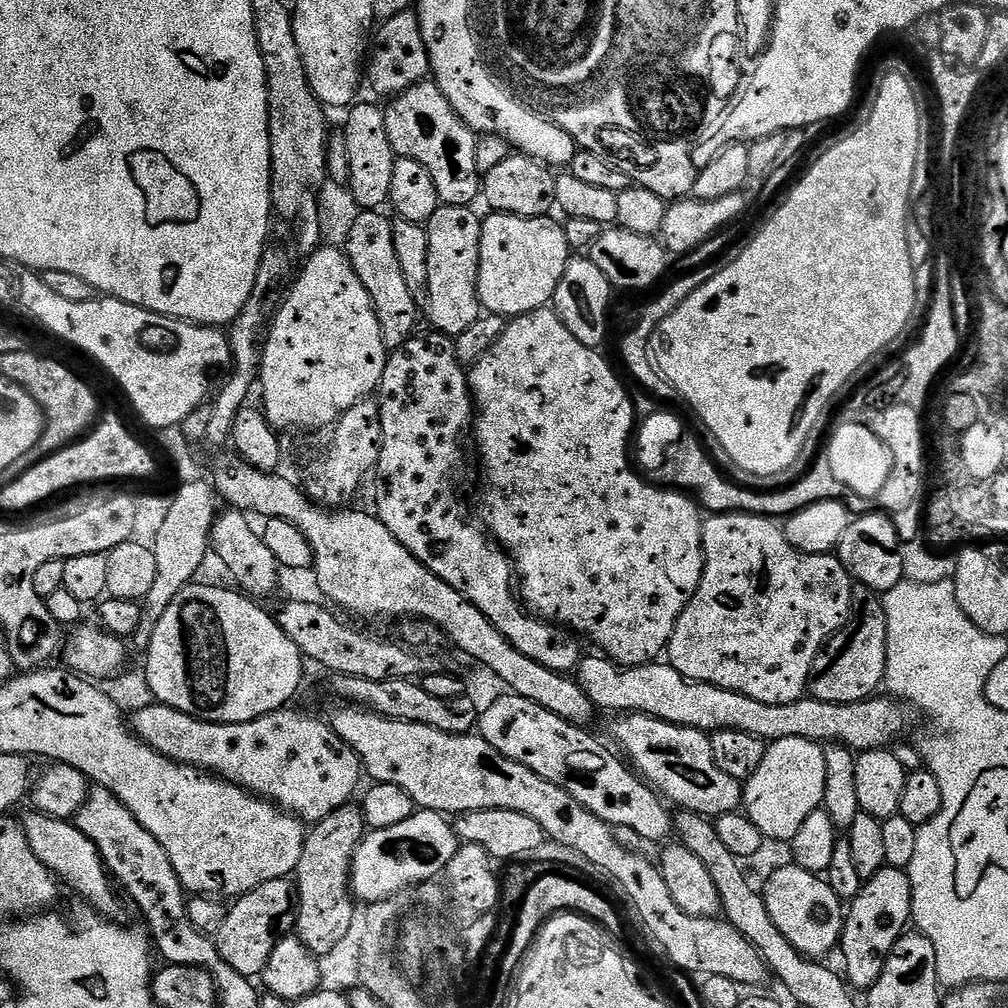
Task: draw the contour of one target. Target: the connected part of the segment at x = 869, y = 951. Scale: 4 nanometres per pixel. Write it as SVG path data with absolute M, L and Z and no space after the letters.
M886 866L861 883L859 894L851 900L844 916L843 935L838 945L838 952L844 955L843 975L853 989L867 990L882 978L886 957L905 935L911 918L912 887L905 869Z

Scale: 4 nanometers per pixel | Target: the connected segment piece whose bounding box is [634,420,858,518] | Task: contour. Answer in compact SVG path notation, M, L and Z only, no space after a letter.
M680 420L646 421L644 429L641 432L639 429L635 437L634 452L635 455L636 452L640 455L640 464L645 472L643 475L653 485L671 486L685 494L691 494L697 505L708 514L755 514L769 518L787 518L819 500L839 500L849 506L855 505L858 500L844 485L832 488L832 484L838 483L838 480L824 480L824 472L812 472L812 480L801 478L795 484L780 490L784 492L752 492L756 490L733 482L712 463L708 453L704 451L704 445L698 443L695 432L685 421L684 424Z

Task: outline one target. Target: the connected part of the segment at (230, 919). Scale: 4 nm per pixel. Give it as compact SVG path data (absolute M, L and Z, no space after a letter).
M288 878L266 882L239 897L229 907L226 922L222 922L222 930L214 938L220 957L238 974L259 977L266 962L270 962L270 954L274 954L274 946L295 929L296 905L296 885Z

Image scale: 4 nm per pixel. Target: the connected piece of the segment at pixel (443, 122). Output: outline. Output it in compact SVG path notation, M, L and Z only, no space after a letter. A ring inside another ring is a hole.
M435 82L418 83L412 88L407 88L405 92L401 92L400 95L395 97L389 104L392 105L387 105L387 107L384 108L386 135L389 136L390 146L396 151L397 157L402 160L413 160L422 166L426 166L426 171L429 172L430 178L434 178L434 187L438 190L438 198L440 199L441 205L449 204L450 206L462 206L463 208L475 205L475 200L479 201L482 196L482 173L478 170L478 166L474 162L474 150L476 149L478 136L477 133L467 128L467 126L457 118L456 111L450 106L450 102L444 97L439 86L435 84Z

